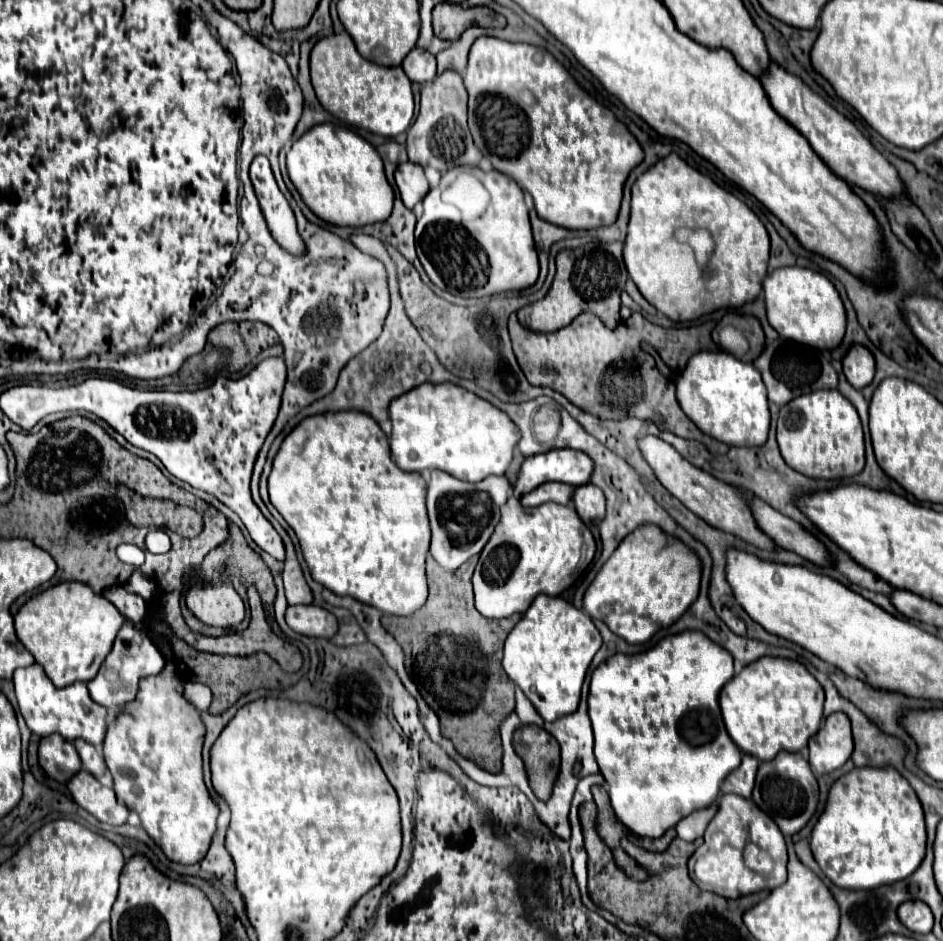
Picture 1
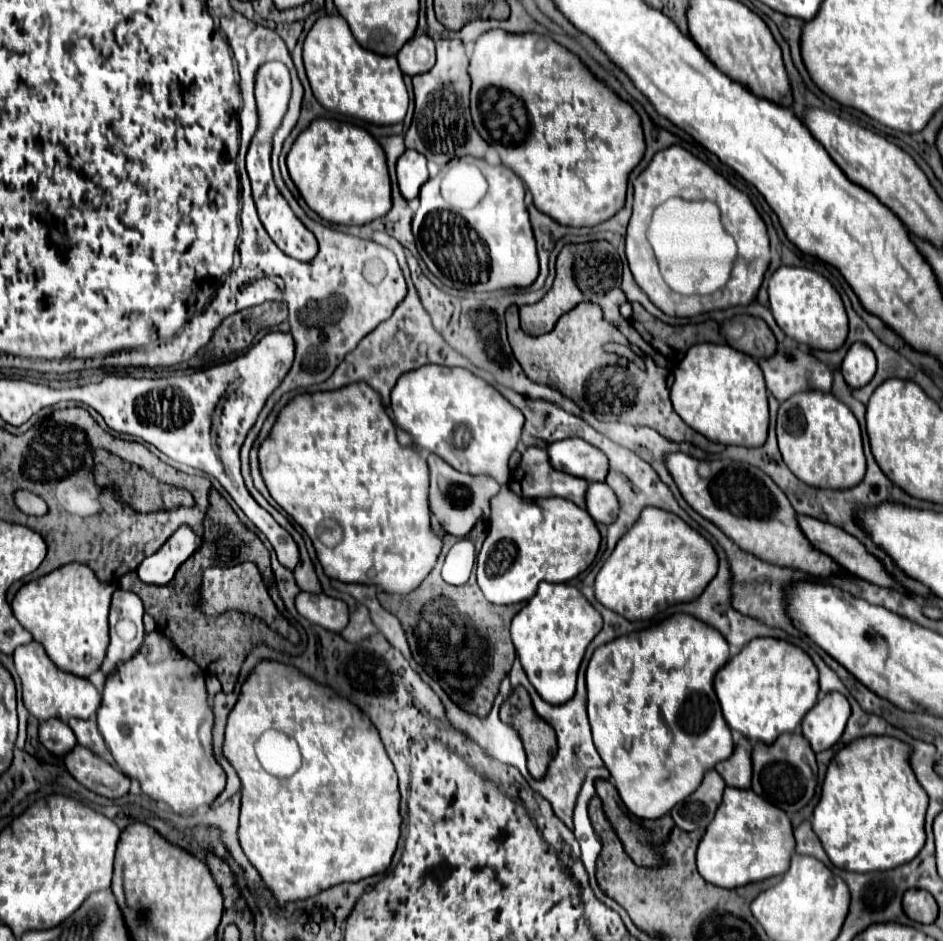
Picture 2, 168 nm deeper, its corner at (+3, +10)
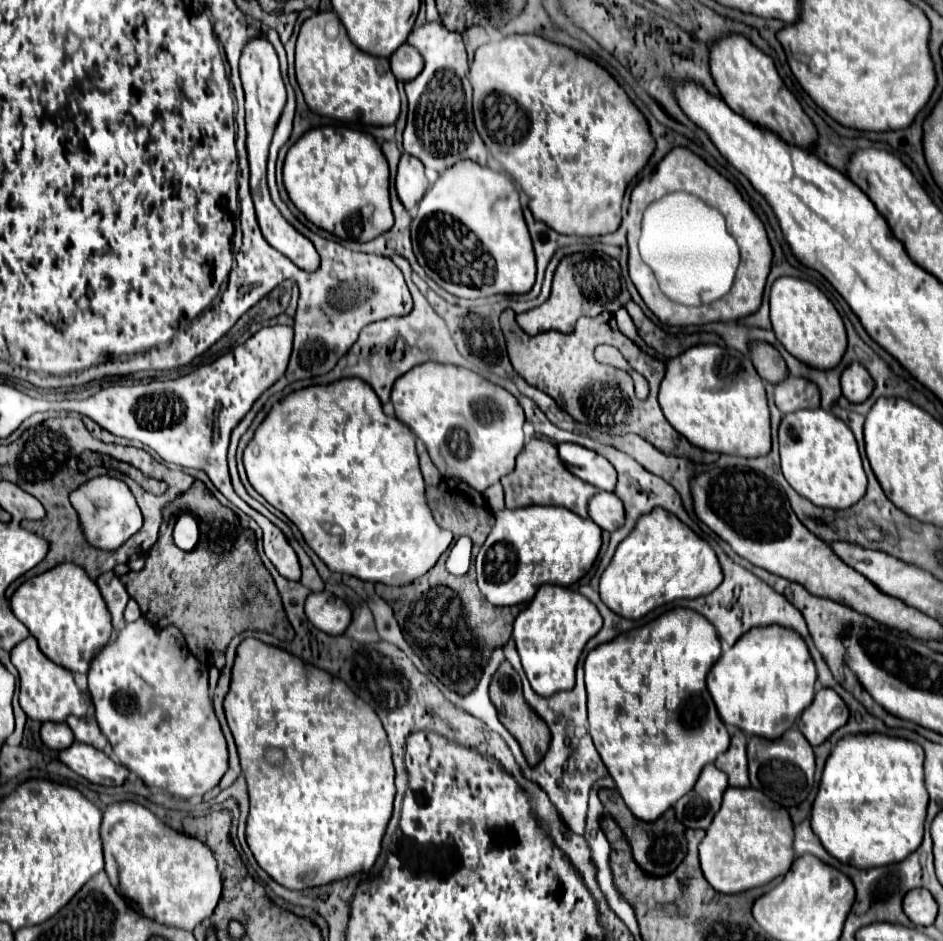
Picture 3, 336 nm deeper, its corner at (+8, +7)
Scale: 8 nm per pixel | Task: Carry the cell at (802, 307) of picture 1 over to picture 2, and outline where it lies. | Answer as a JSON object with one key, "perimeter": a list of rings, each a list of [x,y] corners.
{"perimeter":[[[781,265],[769,279],[769,303],[771,313],[783,333],[797,343],[811,345],[815,349],[833,351],[845,343],[847,337],[847,313],[837,289],[817,271],[807,267]]]}

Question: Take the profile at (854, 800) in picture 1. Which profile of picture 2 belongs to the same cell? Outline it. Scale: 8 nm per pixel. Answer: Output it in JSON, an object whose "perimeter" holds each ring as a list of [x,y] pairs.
{"perimeter":[[[869,735],[857,741],[851,741],[849,747],[843,747],[829,763],[821,799],[813,813],[813,833],[819,837],[825,853],[837,869],[871,873],[887,871],[897,865],[909,863],[925,845],[925,811],[927,811],[927,793],[921,789],[915,779],[913,769],[909,767],[909,747],[895,737]]]}

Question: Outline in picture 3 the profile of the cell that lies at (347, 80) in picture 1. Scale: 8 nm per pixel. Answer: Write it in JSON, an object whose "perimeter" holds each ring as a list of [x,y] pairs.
{"perimeter":[[[328,10],[310,16],[302,24],[296,40],[296,80],[308,108],[316,114],[348,122],[360,120],[372,126],[394,124],[400,114],[400,94],[388,60],[364,54],[356,48],[342,24],[338,26],[338,34],[330,38],[324,32],[328,20],[338,20],[336,12]]]}

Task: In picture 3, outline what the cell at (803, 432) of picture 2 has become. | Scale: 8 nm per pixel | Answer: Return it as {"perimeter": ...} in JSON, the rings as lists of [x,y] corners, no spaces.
{"perimeter":[[[822,408],[786,414],[780,424],[782,474],[788,484],[814,506],[844,510],[854,506],[866,492],[866,474],[852,430]]]}

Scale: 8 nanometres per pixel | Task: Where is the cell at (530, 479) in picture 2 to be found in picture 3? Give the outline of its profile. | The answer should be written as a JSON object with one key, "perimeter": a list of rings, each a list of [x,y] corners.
{"perimeter":[[[532,438],[530,442],[526,442],[524,450],[520,452],[520,456],[516,458],[516,468],[512,474],[506,476],[508,478],[508,488],[506,488],[506,508],[522,508],[522,506],[532,506],[532,504],[540,504],[540,506],[564,506],[572,512],[576,512],[582,518],[588,518],[588,500],[598,492],[592,484],[580,480],[578,476],[572,476],[572,472],[568,472],[568,468],[564,466],[564,462],[558,456],[558,448],[554,442],[546,440],[546,438]]]}

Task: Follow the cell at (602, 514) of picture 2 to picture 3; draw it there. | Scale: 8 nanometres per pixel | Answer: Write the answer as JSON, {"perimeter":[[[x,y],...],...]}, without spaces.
{"perimeter":[[[596,492],[588,504],[590,518],[608,532],[624,526],[624,506],[620,498],[612,492]]]}

